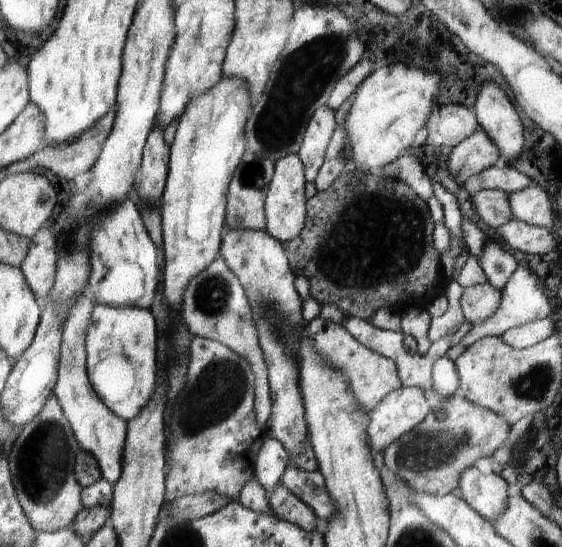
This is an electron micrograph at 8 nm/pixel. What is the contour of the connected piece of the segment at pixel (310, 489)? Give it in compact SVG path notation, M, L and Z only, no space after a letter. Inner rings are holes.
M289 465L282 474L280 483L309 506L321 523L327 523L332 514L336 513L336 507L328 493L324 475L318 470L308 471L295 465Z

